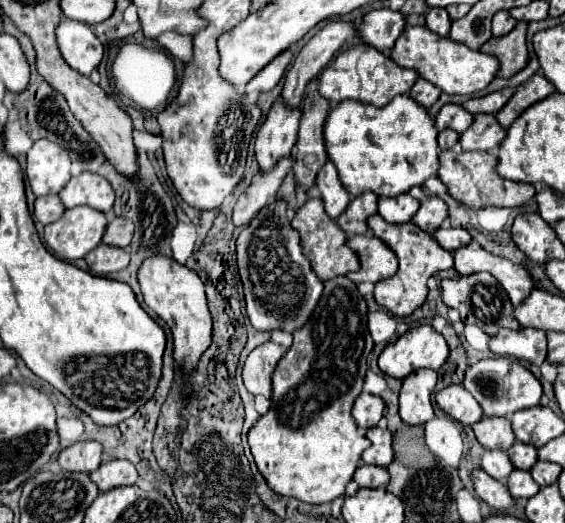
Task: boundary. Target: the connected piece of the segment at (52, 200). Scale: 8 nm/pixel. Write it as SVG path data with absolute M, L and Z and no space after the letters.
M46 195L46 197L38 197L34 203L34 215L42 225L48 225L52 221L56 221L60 215L64 213L64 205L58 199L58 195Z

